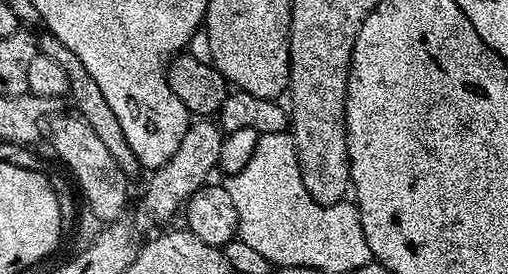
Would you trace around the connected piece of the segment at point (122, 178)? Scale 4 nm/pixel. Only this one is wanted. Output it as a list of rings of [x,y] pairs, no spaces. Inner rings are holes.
[[[78,116],[57,119],[51,126],[51,146],[55,149],[56,156],[67,165],[66,173],[73,179],[82,201],[83,198],[87,201],[88,208],[100,218],[100,223],[120,221],[124,217],[123,209],[127,206],[129,178],[123,173],[117,160],[109,156],[105,144],[101,144],[101,139],[97,137],[97,132],[93,132],[91,125]]]

